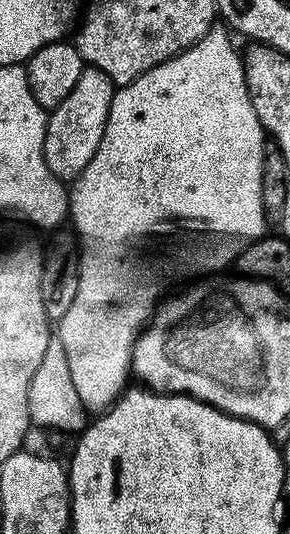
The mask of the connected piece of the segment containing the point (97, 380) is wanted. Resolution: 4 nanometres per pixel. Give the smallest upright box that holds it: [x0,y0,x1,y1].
[56,27,268,414]

